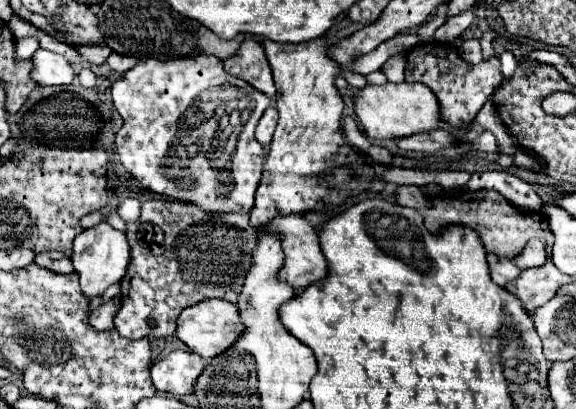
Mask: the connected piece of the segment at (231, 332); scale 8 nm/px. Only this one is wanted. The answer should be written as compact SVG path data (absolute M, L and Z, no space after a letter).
M209 299L203 301L195 307L187 307L187 311L183 311L183 315L179 315L179 327L177 327L177 337L197 355L201 355L203 359L213 359L217 355L221 355L223 351L227 351L237 339L239 335L245 331L241 319L239 319L239 309L237 305L225 301L225 299Z

